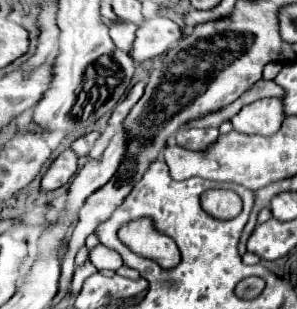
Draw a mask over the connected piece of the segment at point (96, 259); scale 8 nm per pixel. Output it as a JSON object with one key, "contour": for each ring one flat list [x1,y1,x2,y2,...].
{"contour":[[96,245,92,251,90,251,90,261,94,263,94,267,98,271,104,271,104,269,112,269,116,271,118,267,122,267,122,257,108,249,108,247,102,247,102,245]]}

